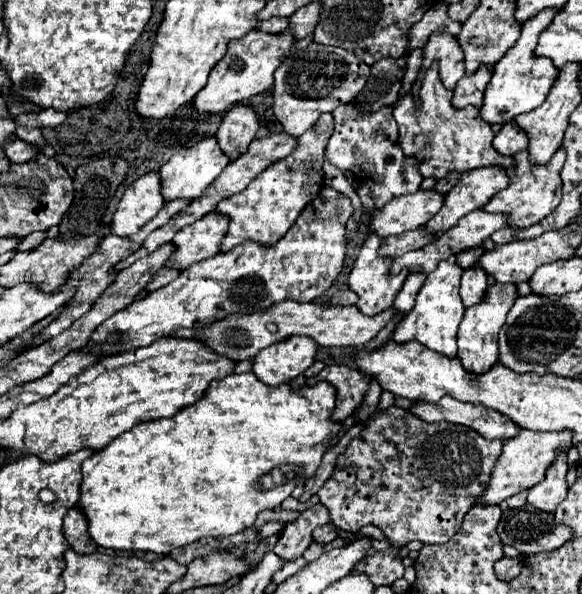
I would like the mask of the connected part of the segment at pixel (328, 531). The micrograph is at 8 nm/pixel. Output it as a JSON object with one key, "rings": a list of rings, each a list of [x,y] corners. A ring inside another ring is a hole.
{"rings":[[[322,525],[322,527],[316,527],[314,531],[312,531],[312,539],[316,541],[316,543],[330,543],[332,539],[336,539],[336,527],[334,525]]]}

